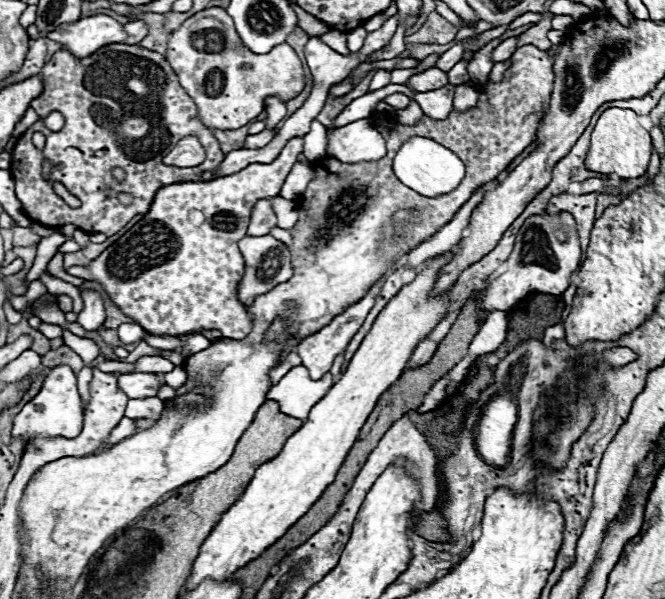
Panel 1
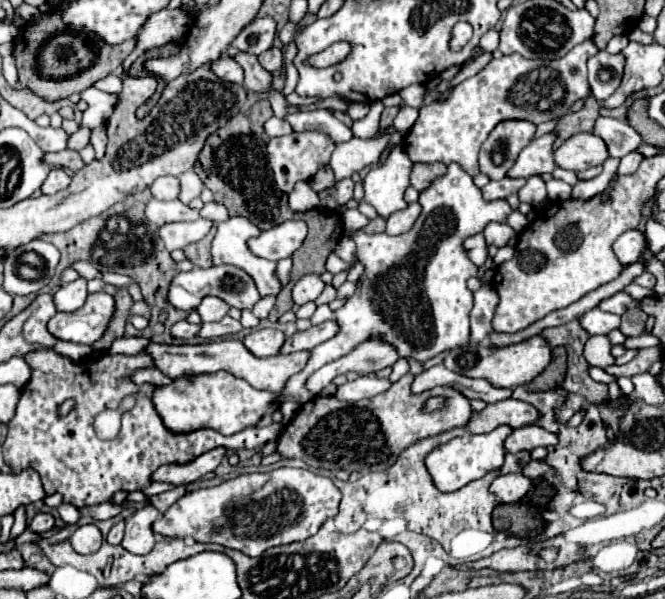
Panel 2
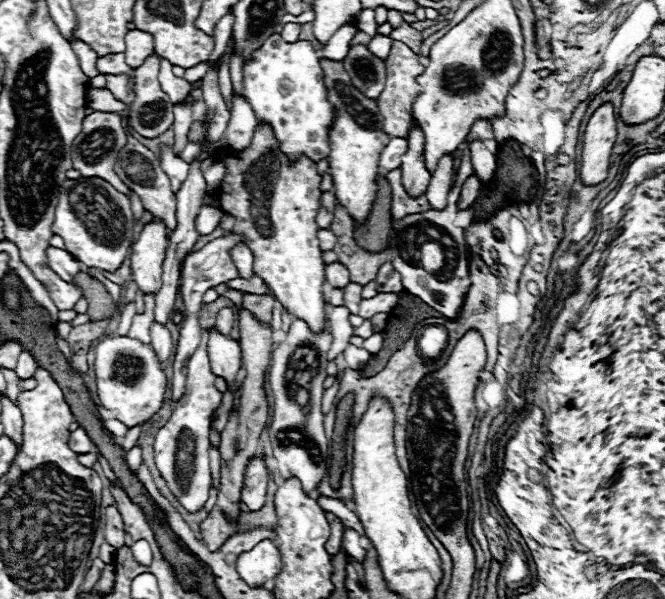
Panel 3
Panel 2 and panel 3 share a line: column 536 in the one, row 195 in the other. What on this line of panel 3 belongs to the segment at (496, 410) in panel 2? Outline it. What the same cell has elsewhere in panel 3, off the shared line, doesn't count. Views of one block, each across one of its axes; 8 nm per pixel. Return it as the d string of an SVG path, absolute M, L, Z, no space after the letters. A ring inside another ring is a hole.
M414 122L408 132L408 152L402 156L402 184L410 196L420 196L426 192L430 182L430 172L424 164L424 134Z

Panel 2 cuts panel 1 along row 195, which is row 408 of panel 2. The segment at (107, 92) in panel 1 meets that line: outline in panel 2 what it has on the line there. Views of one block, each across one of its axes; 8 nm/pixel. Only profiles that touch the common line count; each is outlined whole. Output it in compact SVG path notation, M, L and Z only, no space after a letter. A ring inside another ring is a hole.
M42 348L30 350L24 360L30 366L32 376L22 388L14 418L8 422L8 436L2 444L4 462L14 474L26 468L36 470L48 496L58 492L64 502L74 504L76 508L108 502L120 490L142 490L152 484L152 474L164 464L188 464L218 446L230 450L258 450L266 440L276 440L282 432L282 424L278 422L268 428L246 428L232 436L222 436L212 428L184 434L168 430L152 404L154 384L136 386L132 382L132 376L140 368L154 368L154 360L146 350L136 356L92 352L84 360L74 362L50 348ZM126 396L134 396L136 404L122 414L120 434L114 440L96 438L92 426L96 414L106 408L116 410ZM64 400L74 400L74 408L68 416L60 418L56 408Z

